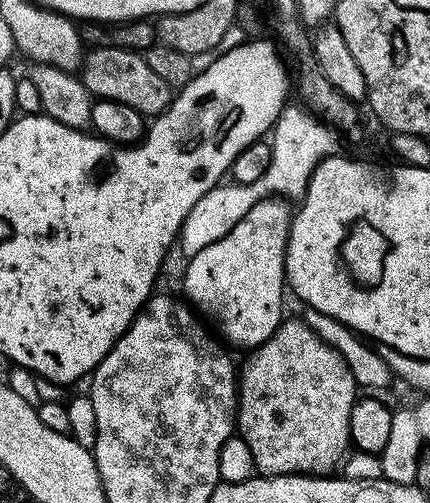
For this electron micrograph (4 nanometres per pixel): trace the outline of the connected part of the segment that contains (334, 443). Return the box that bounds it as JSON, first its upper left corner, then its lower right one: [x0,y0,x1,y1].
[236,319,360,477]

